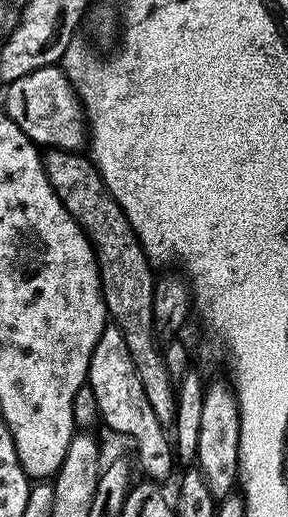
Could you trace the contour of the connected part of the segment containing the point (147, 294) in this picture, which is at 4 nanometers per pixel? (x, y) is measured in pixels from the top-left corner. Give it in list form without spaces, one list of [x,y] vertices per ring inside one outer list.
[[[47,149],[42,154],[42,167],[48,176],[48,184],[52,184],[52,192],[56,192],[60,204],[64,204],[66,211],[86,233],[86,239],[94,249],[98,275],[102,277],[102,299],[106,313],[109,321],[120,328],[128,343],[132,364],[136,364],[136,376],[140,376],[140,384],[144,384],[144,396],[148,396],[148,404],[152,404],[156,420],[160,420],[162,426],[173,427],[177,420],[176,380],[168,372],[159,339],[154,332],[156,273],[144,252],[142,241],[136,236],[132,224],[128,224],[128,216],[124,216],[112,192],[108,192],[108,184],[104,184],[93,158],[76,150]]]

